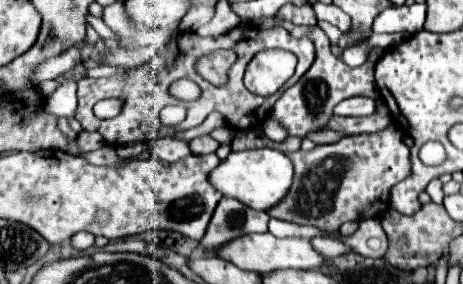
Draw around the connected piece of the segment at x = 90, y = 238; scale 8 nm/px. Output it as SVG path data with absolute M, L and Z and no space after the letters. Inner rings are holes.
M77 232L75 236L71 236L71 244L79 250L83 248L91 248L95 244L95 236L91 232Z

